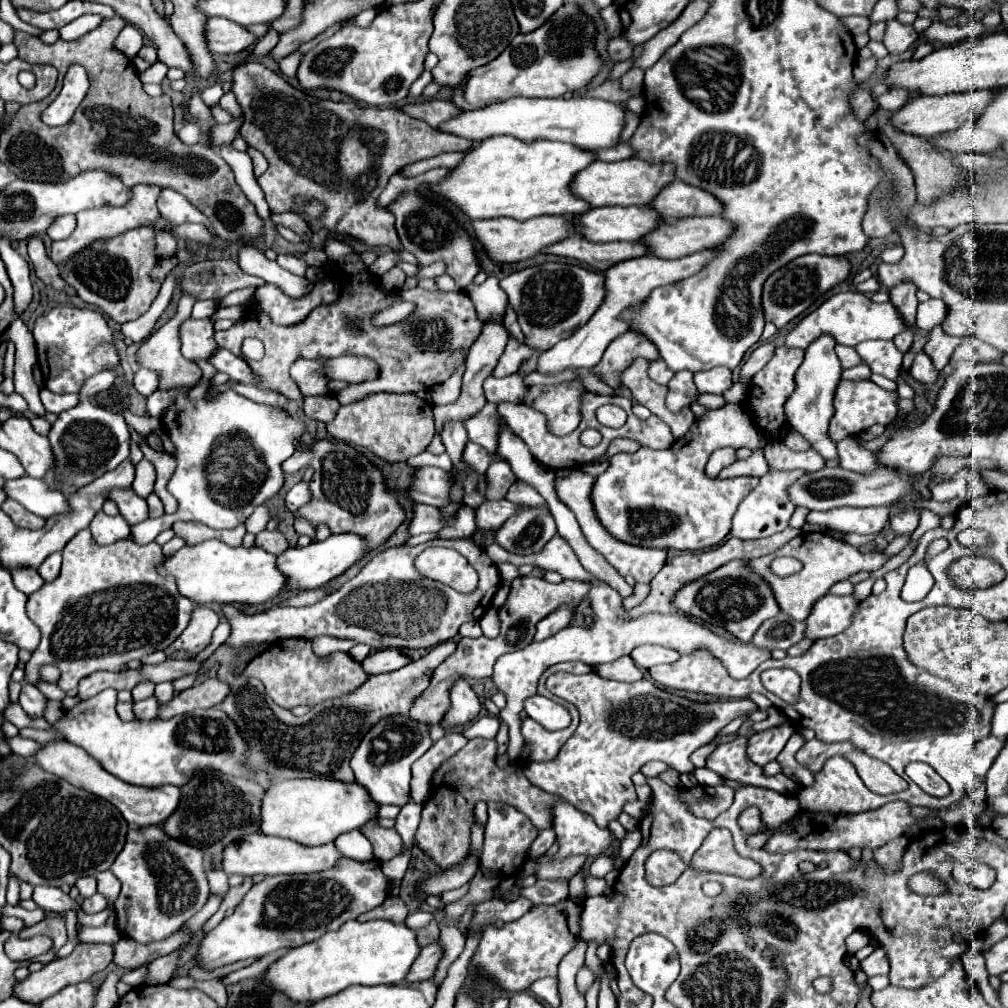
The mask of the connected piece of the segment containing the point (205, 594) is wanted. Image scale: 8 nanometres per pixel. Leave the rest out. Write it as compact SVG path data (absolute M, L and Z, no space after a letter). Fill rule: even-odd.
M207 540L197 546L185 546L167 558L159 572L173 576L183 596L193 602L217 604L259 604L279 596L287 586L287 576L277 568L277 556L259 546L227 546L221 540Z

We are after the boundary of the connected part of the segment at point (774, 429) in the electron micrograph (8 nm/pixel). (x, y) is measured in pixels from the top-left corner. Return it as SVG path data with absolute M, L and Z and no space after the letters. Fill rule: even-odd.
M781 344L777 350L775 350L775 356L773 360L753 376L753 388L751 388L751 394L747 398L747 408L751 408L753 412L753 418L755 418L755 424L759 420L759 426L761 430L771 436L771 438L779 438L779 432L781 432L781 426L787 424L787 418L785 418L785 412L783 412L783 404L785 400L791 396L793 388L795 388L795 370L799 368L801 360L803 360L803 350L793 350L793 348L787 348L785 344Z

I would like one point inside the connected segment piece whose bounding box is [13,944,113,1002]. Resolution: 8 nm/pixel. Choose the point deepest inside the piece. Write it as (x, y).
(88, 959)

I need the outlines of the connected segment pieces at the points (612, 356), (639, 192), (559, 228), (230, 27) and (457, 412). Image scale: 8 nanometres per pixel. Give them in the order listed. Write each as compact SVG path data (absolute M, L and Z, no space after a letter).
M629 330L629 332L625 332L623 336L615 338L609 344L609 348L605 350L599 366L595 366L593 370L595 370L595 374L603 376L603 380L611 388L617 388L619 386L619 374L623 372L623 368L627 364L631 364L631 360L635 356L643 356L647 360L655 360L655 358L659 358L659 350L641 332Z
M629 158L629 160L621 160L621 162L597 160L575 176L571 190L583 200L587 200L587 202L591 200L589 202L591 206L617 206L617 204L647 206L673 180L675 180L673 164L649 164L641 158Z
M537 216L537 218L529 218L525 222L519 222L515 218L493 218L493 220L473 222L473 228L475 228L475 234L481 240L483 248L487 250L487 254L495 262L501 262L501 264L527 260L527 258L539 254L543 248L557 244L575 234L575 224L573 224L573 218L569 218L569 216Z
M215 16L207 22L207 44L215 54L237 54L241 50L251 48L255 42L255 34L227 18Z
M487 322L483 326L483 332L479 336L479 340L473 344L469 356L467 356L467 362L465 362L465 374L463 374L463 386L461 386L461 396L455 404L449 404L449 406L433 406L433 420L435 426L437 426L437 434L435 434L432 442L429 444L426 450L433 454L442 454L445 452L445 447L439 436L439 431L443 427L445 422L449 420L467 420L471 416L475 416L483 406L485 406L485 394L483 394L483 382L485 378L491 376L493 368L497 366L499 362L499 356L503 354L503 348L507 344L507 330L503 324L493 324L493 322Z

